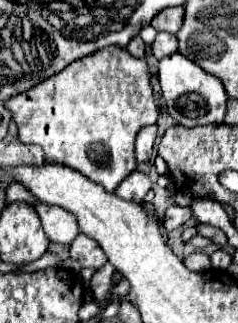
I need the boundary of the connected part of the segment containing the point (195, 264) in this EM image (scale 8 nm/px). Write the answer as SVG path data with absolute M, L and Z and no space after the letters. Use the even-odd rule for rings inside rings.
M195 251L195 253L191 253L183 263L185 263L185 267L187 267L189 271L197 271L197 273L201 273L201 271L209 271L209 269L211 269L209 255L205 255L203 251Z

